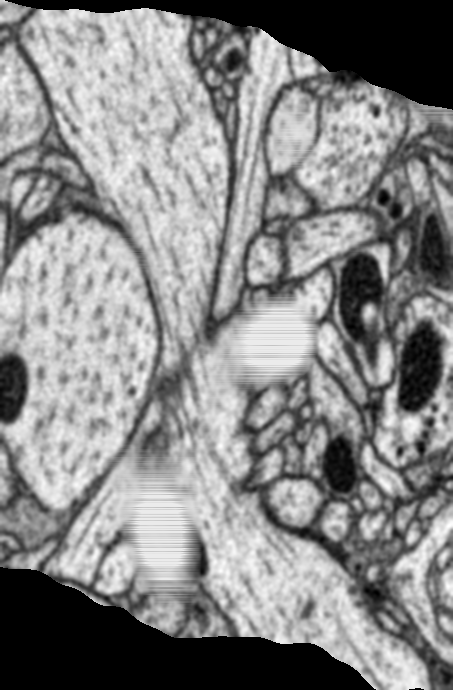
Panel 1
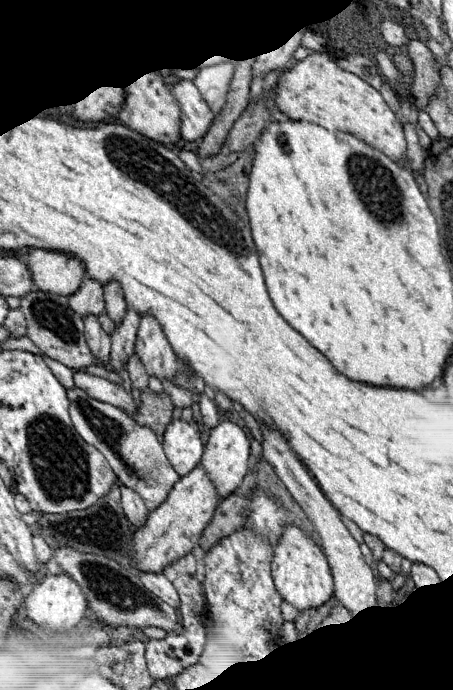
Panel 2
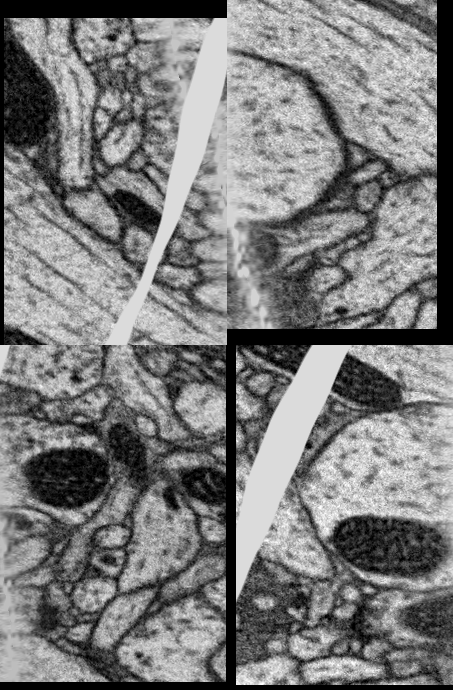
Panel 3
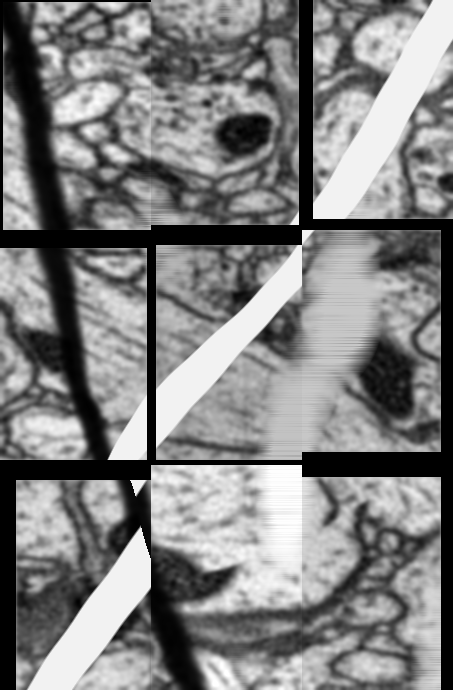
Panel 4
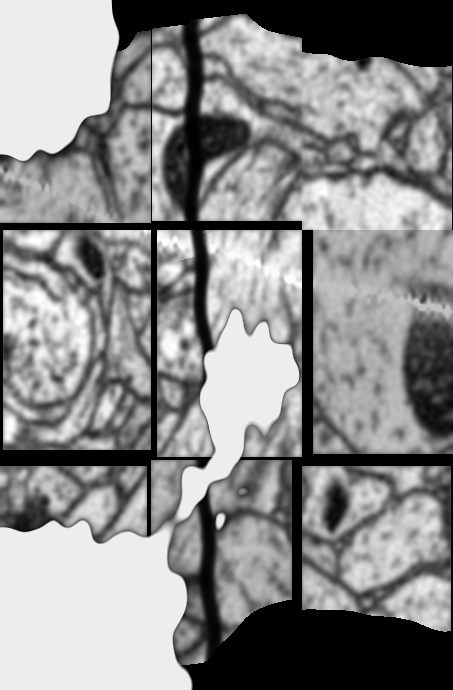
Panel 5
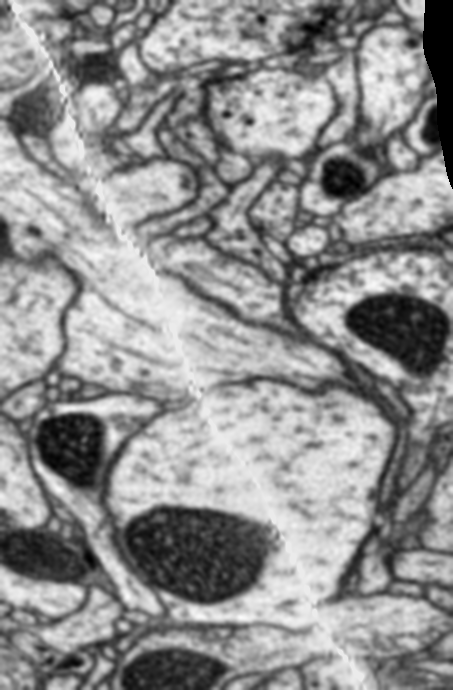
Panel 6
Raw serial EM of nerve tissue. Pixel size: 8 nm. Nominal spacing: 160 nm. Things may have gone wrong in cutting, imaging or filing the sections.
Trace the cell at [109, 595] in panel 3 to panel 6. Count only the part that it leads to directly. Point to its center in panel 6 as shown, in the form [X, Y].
[310, 241]

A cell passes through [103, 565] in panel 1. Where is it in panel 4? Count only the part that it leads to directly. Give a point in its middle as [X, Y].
[47, 434]

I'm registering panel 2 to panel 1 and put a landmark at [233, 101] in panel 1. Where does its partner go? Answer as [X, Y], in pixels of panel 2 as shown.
[366, 545]

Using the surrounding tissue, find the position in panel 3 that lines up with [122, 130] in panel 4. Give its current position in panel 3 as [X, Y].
[164, 147]

